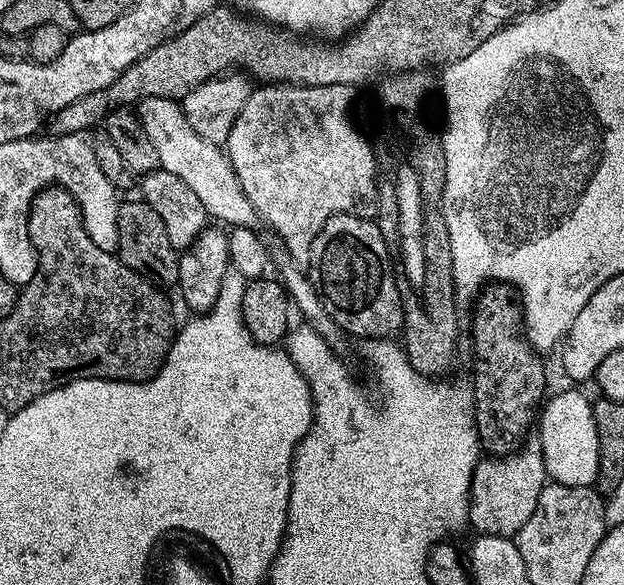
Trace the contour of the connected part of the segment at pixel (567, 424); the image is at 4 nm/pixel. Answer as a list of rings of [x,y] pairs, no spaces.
[[[578,391],[552,395],[545,400],[536,423],[536,439],[542,445],[547,476],[560,485],[594,487],[598,482],[598,434],[591,400]]]

